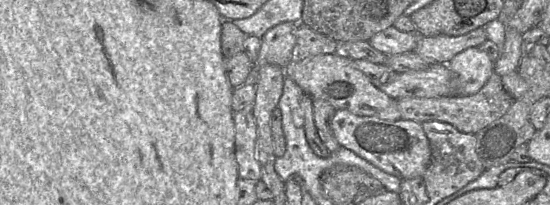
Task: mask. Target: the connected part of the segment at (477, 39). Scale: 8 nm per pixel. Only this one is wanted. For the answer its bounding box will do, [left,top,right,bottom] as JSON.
[414,28,486,64]

